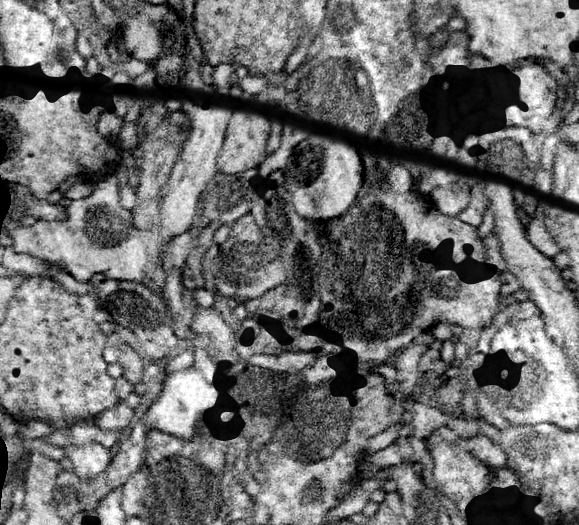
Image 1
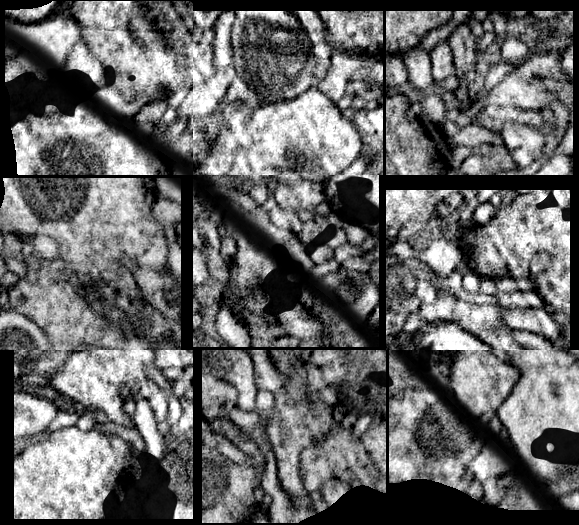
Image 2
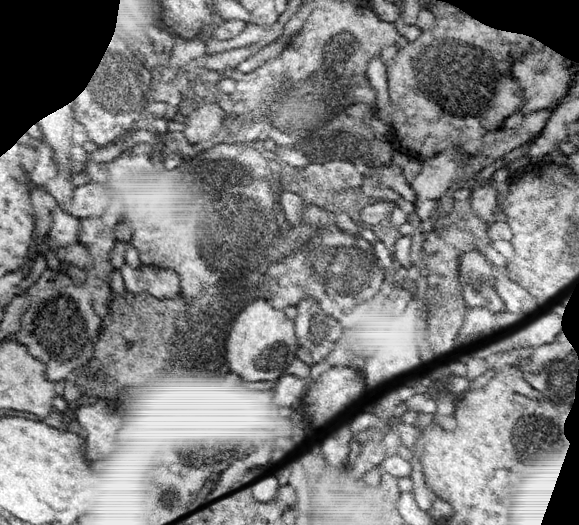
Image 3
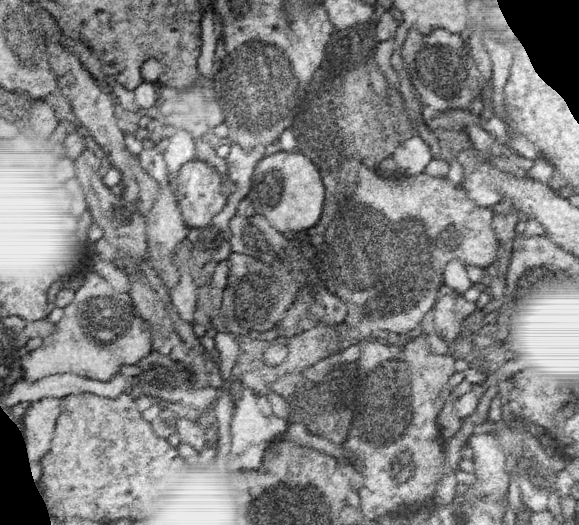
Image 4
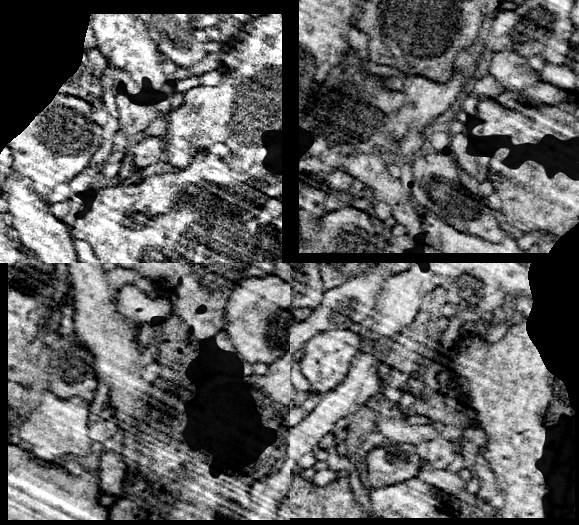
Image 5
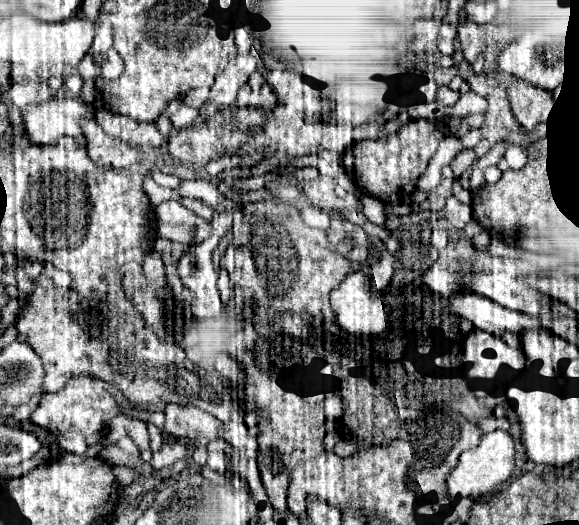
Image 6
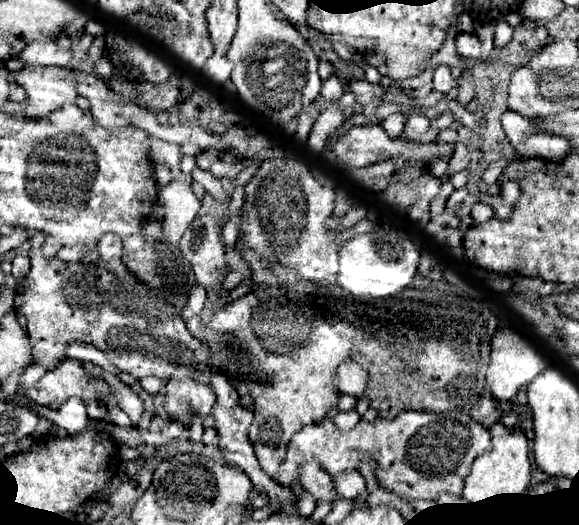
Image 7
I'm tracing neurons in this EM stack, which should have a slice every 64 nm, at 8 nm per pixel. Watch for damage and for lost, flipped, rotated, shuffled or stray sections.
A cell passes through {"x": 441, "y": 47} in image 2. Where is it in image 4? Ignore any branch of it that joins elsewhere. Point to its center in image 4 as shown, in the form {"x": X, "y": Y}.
{"x": 65, "y": 169}

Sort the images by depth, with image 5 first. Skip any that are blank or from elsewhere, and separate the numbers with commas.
5, 1, 4, 3, 7, 6, 2

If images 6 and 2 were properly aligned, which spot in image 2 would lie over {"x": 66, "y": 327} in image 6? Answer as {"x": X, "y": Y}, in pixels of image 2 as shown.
{"x": 61, "y": 296}

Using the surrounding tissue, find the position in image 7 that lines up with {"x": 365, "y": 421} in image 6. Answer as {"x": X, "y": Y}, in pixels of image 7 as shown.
{"x": 368, "y": 391}

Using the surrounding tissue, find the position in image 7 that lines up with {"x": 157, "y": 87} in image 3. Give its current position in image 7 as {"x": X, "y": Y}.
{"x": 173, "y": 451}

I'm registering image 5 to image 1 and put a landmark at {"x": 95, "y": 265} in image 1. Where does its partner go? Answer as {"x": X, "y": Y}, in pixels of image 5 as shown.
{"x": 496, "y": 247}

